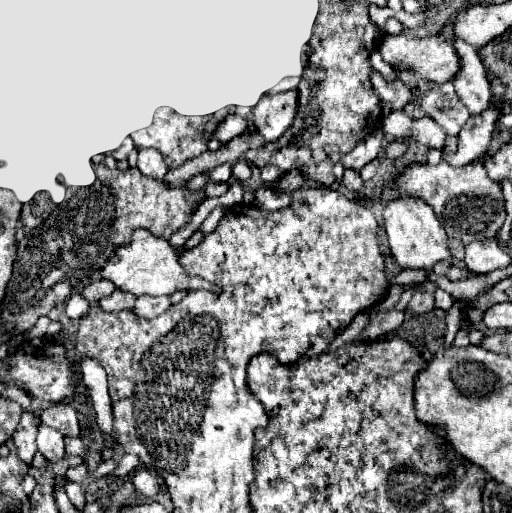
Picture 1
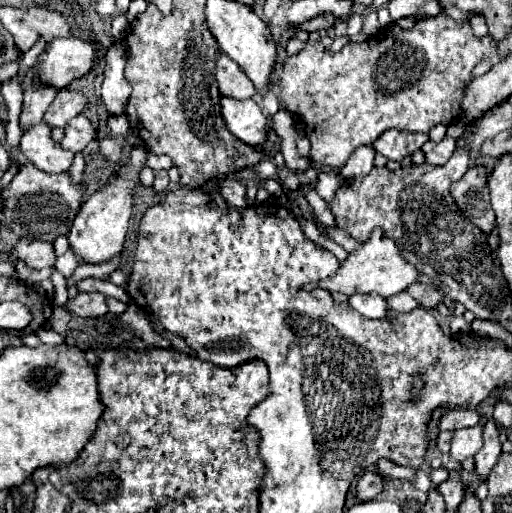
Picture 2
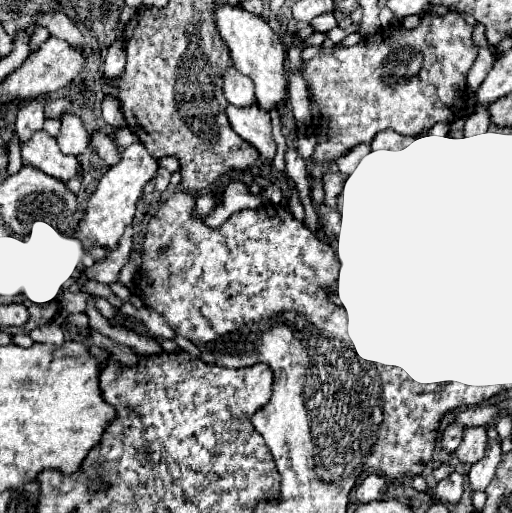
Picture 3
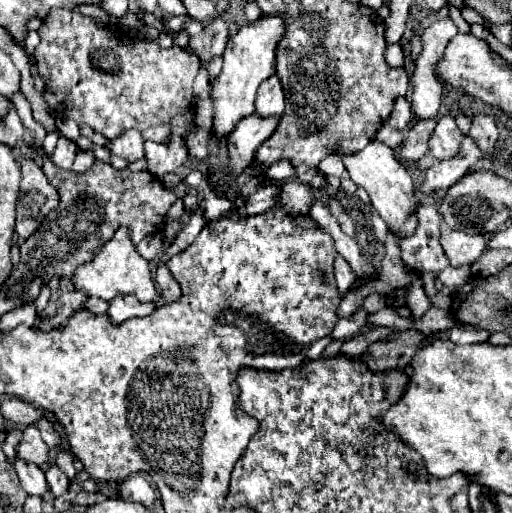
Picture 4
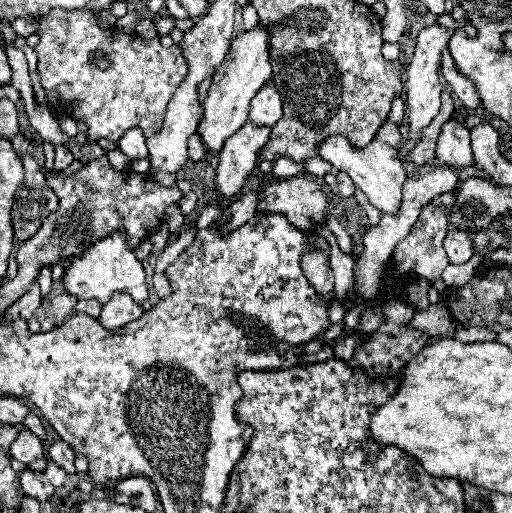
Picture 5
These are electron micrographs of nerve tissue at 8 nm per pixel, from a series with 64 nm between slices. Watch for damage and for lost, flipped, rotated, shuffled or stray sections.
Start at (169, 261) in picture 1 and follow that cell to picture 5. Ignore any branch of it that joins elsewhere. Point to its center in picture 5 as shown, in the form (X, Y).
(108, 266)

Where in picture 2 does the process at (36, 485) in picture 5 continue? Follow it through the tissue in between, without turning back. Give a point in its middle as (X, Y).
(491, 452)

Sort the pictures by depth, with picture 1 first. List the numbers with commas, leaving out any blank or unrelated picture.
1, 2, 3, 4, 5

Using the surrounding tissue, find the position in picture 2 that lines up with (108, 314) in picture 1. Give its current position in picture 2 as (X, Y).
(403, 314)

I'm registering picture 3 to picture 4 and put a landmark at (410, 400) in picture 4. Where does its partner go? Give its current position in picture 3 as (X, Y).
(101, 400)

